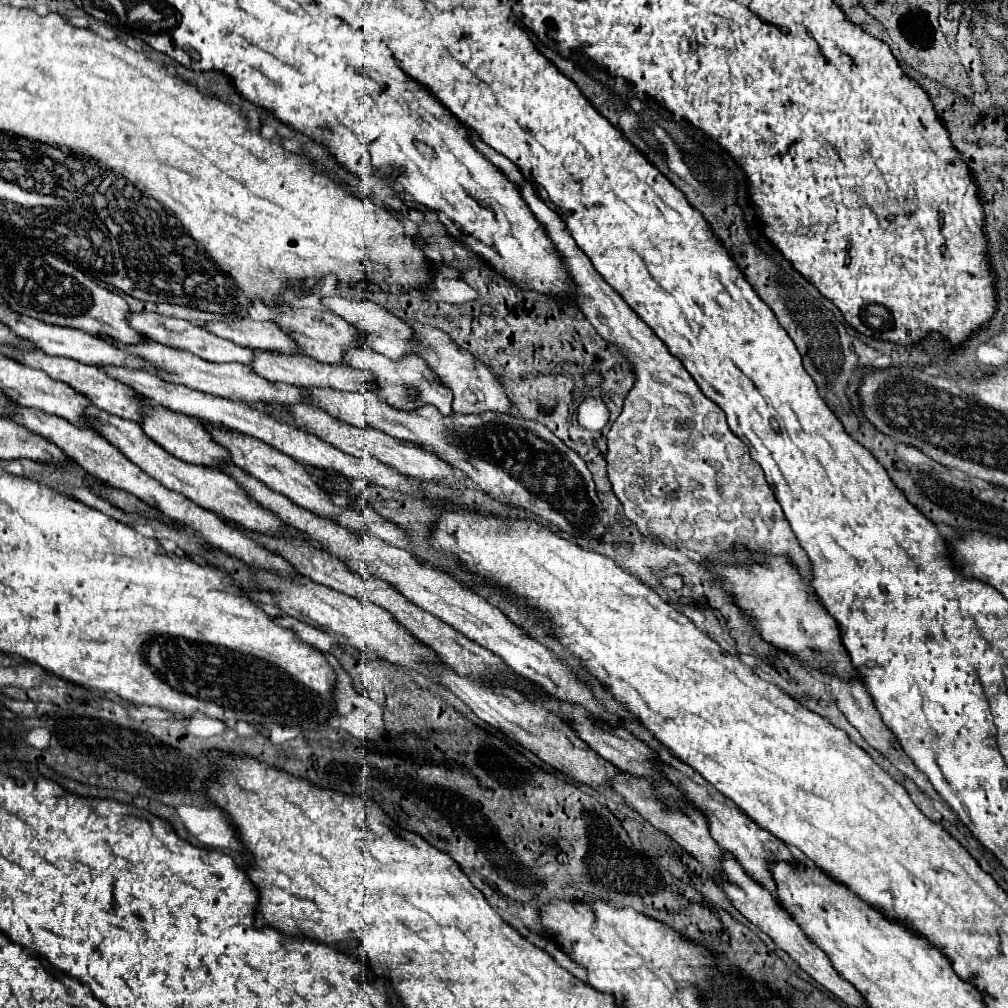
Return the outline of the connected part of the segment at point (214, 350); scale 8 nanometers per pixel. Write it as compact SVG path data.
M143 311L143 313L129 313L127 323L131 325L131 329L135 329L137 333L143 333L143 337L149 337L151 341L159 341L159 343L169 345L169 347L191 351L205 361L213 361L213 363L237 361L237 363L245 363L245 365L251 363L251 349L235 345L227 339L221 339L221 337L209 333L207 329L203 329L201 325L195 325L191 321L185 321L185 319L175 319L175 317L165 317L159 313L145 313Z

